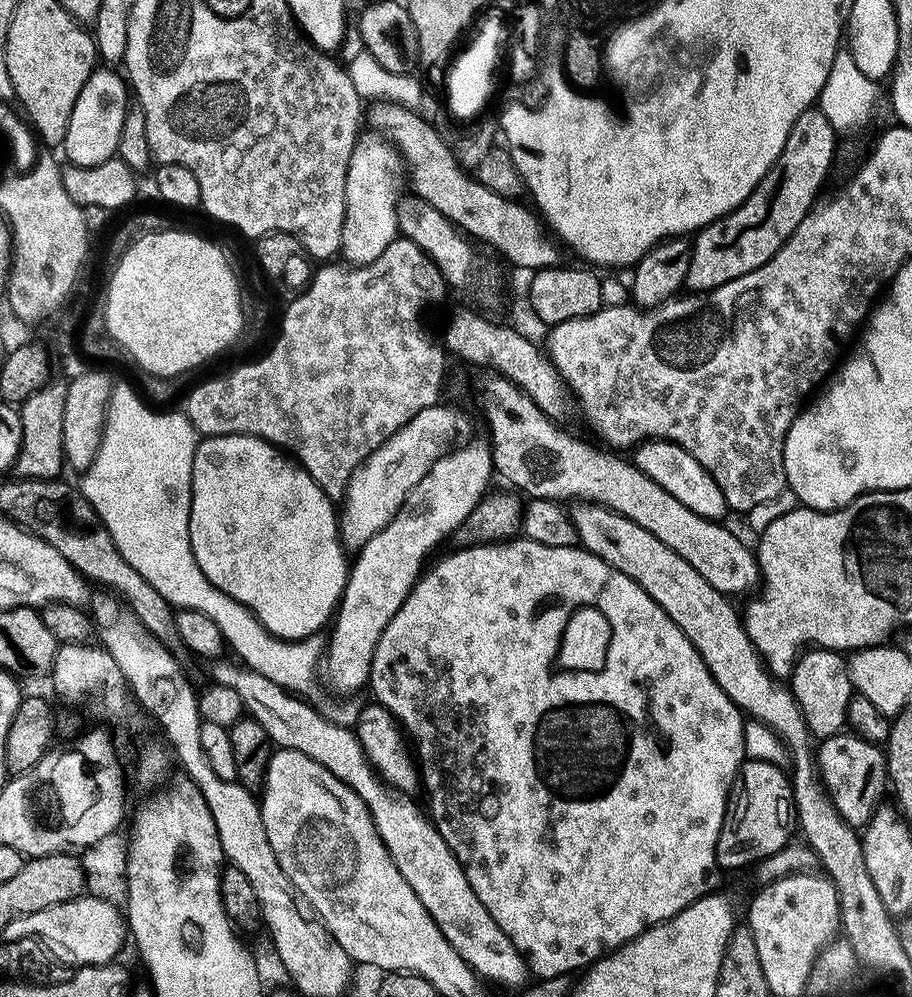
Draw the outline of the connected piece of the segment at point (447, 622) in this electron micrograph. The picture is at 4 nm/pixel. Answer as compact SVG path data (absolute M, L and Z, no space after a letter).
M513 538L499 542L469 544L467 547L457 547L455 551L449 556L442 557L432 569L429 567L421 575L416 585L410 590L406 602L402 602L398 614L394 614L386 630L382 630L382 638L378 638L378 646L374 650L367 687L372 688L373 694L376 695L373 696L375 703L381 704L400 725L414 753L414 760L418 765L418 776L422 781L422 788L428 791L428 804L432 807L430 819L435 824L438 834L442 834L446 846L450 846L454 858L458 858L470 886L474 886L474 894L478 894L482 906L490 910L490 918L498 922L502 934L506 934L506 938L510 938L510 942L514 942L514 946L520 951L531 975L545 980L555 976L568 976L576 971L579 973L587 969L589 964L596 963L609 950L628 943L635 936L641 936L647 928L652 928L655 924L660 924L674 914L686 910L695 900L709 891L708 879L711 878L712 872L717 871L716 843L718 834L722 830L724 812L728 809L728 794L732 791L732 781L736 778L736 772L746 759L744 754L746 720L740 709L736 707L736 703L724 693L722 686L714 682L706 662L702 662L698 650L694 650L690 638L682 634L682 630L672 621L670 614L666 614L666 610L662 610L662 606L658 606L658 602L654 602L654 598L650 598L650 594L646 594L646 590L642 590L642 586L638 586L634 578L626 578L622 570L614 570L614 566L602 562L602 558L586 551L583 546L563 548L562 546L546 546L542 542L534 542L527 538Z

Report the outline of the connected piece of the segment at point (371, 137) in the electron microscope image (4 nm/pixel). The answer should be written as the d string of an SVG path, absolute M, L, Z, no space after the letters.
M371 130L357 136L356 145L350 154L350 166L346 170L346 210L340 243L342 256L345 256L343 259L349 265L359 266L374 263L382 254L382 250L386 250L390 242L398 239L396 207L400 205L402 193L405 191L403 188L406 188L406 165L396 147Z

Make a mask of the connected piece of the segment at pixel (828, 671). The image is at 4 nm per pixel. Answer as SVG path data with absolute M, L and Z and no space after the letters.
M809 647L801 651L799 660L792 667L790 687L809 733L817 741L845 731L848 724L848 707L854 695L849 672L849 661L841 653L830 648Z

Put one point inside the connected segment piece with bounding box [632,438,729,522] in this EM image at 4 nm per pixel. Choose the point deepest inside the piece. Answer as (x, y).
(673, 467)

